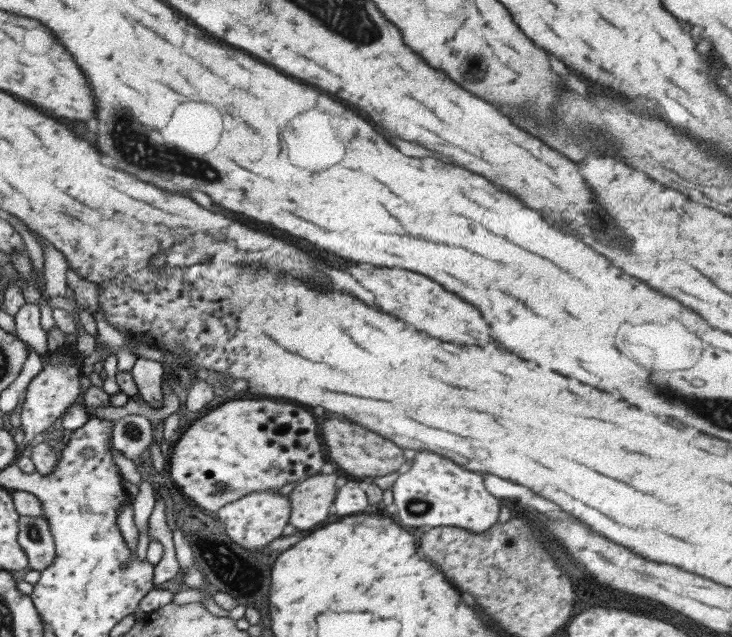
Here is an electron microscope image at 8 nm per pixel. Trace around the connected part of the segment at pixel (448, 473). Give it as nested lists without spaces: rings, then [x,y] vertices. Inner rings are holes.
[[[415,451],[411,465],[391,485],[395,520],[401,526],[459,527],[471,533],[489,529],[500,503],[483,485],[483,478],[452,460],[429,451]]]

